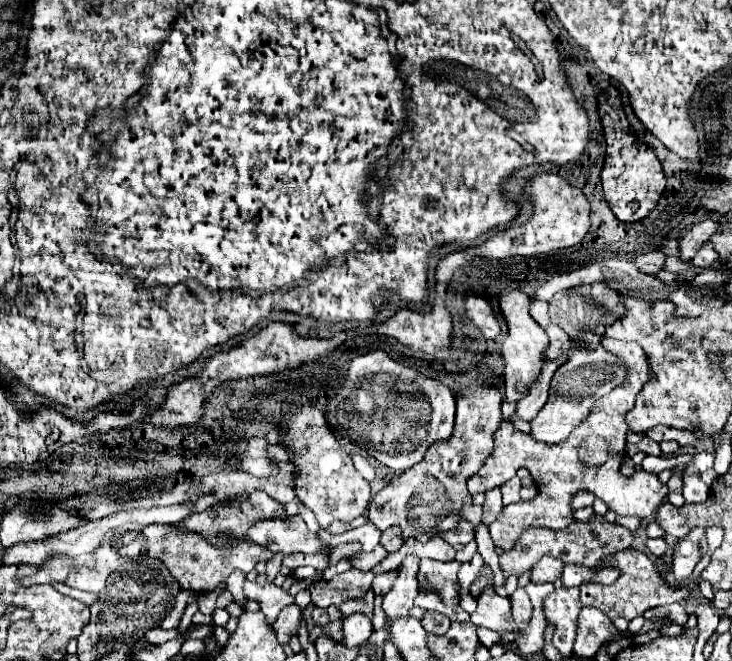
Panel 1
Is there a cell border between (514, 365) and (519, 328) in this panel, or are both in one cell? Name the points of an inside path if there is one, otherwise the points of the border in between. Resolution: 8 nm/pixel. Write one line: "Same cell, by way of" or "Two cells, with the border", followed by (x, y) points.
Same cell, by way of (520, 347)

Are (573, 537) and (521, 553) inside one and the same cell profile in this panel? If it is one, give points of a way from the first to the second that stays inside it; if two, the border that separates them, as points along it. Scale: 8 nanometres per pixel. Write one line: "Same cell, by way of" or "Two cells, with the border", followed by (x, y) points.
Same cell, by way of (563, 540)

